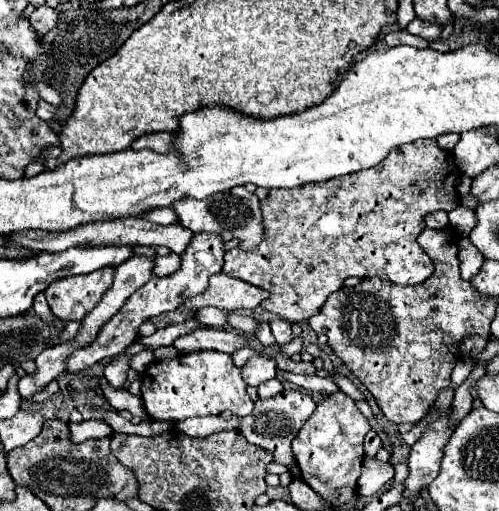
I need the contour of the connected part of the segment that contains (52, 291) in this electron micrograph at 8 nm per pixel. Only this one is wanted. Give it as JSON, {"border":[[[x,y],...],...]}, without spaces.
{"border":[[[102,267],[90,275],[74,275],[54,281],[46,291],[52,313],[62,321],[80,321],[112,287],[114,267]]]}

